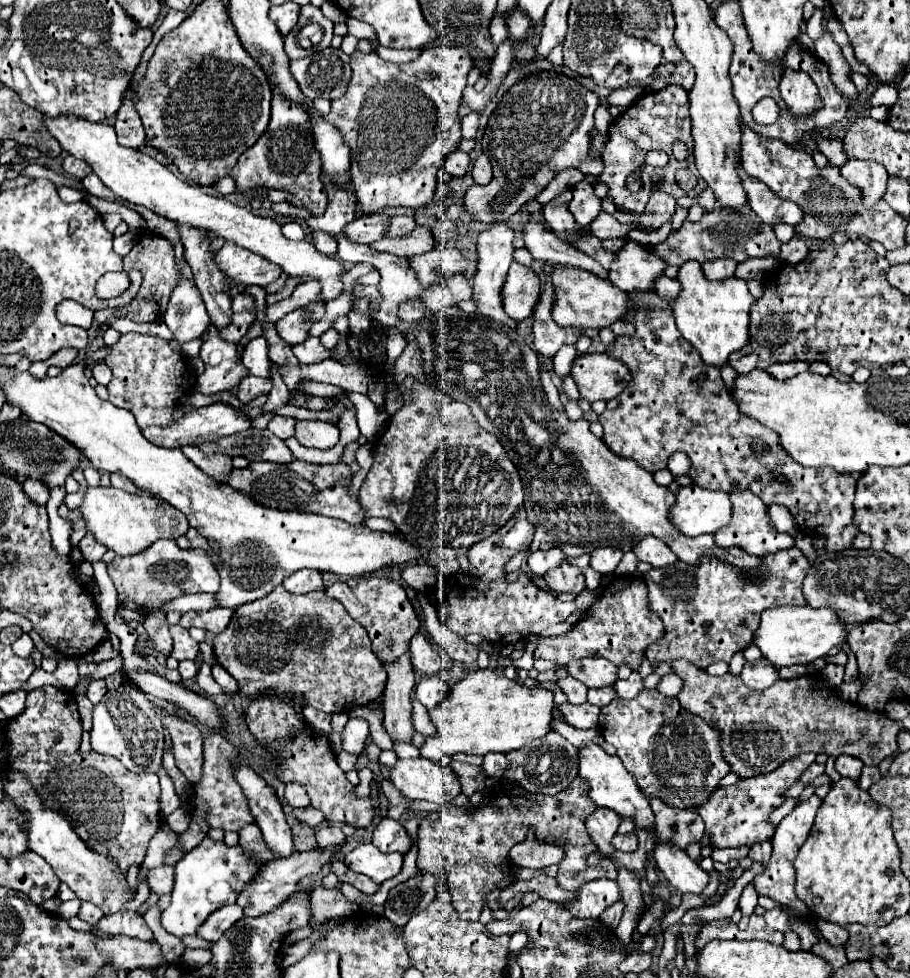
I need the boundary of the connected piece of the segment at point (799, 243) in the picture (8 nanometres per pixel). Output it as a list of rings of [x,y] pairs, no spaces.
[[[791,239],[789,243],[785,243],[785,245],[781,245],[781,261],[783,263],[787,263],[787,265],[799,265],[799,263],[805,263],[807,261],[807,257],[809,257],[809,253],[811,253],[811,249],[809,249],[809,243],[805,245],[807,241],[803,241],[803,239]]]

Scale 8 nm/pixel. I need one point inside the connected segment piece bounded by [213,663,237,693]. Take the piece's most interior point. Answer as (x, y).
(221, 676)

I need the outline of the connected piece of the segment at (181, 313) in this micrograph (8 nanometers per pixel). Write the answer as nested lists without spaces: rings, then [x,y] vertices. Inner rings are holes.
[[[175,243],[175,263],[177,263],[177,271],[179,271],[179,283],[171,293],[171,301],[163,315],[163,323],[175,333],[175,339],[181,343],[199,339],[211,323],[205,303],[199,295],[199,289],[181,271],[183,259],[185,259],[183,245]]]

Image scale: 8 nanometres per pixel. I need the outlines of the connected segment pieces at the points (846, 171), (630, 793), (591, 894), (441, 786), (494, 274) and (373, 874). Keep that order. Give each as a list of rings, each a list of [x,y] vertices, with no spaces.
[[[849,159],[841,167],[841,175],[863,191],[863,199],[867,199],[867,207],[873,207],[881,199],[889,179],[881,163],[861,161],[861,159]]]
[[[587,743],[587,747],[579,753],[579,777],[589,781],[589,797],[595,801],[595,805],[615,811],[621,819],[633,819],[635,829],[655,833],[655,815],[651,811],[649,799],[643,795],[633,775],[623,767],[623,763],[615,755],[607,755],[597,743]]]
[[[595,879],[577,891],[577,899],[567,907],[579,919],[599,919],[599,915],[621,899],[621,889],[613,879]]]
[[[399,759],[391,771],[391,783],[407,799],[423,799],[445,807],[459,793],[459,777],[451,767],[443,767],[435,761]]]
[[[495,223],[491,229],[485,229],[479,233],[479,241],[477,241],[477,273],[475,273],[475,285],[473,285],[473,301],[479,309],[479,313],[511,327],[517,329],[517,321],[507,317],[505,309],[503,309],[503,285],[505,285],[505,277],[509,271],[509,265],[513,263],[513,229],[509,229],[505,223]]]
[[[361,843],[353,851],[349,851],[343,859],[343,863],[361,875],[371,877],[375,883],[383,883],[391,877],[395,877],[403,867],[403,855],[401,853],[381,853],[375,849],[375,845]]]

